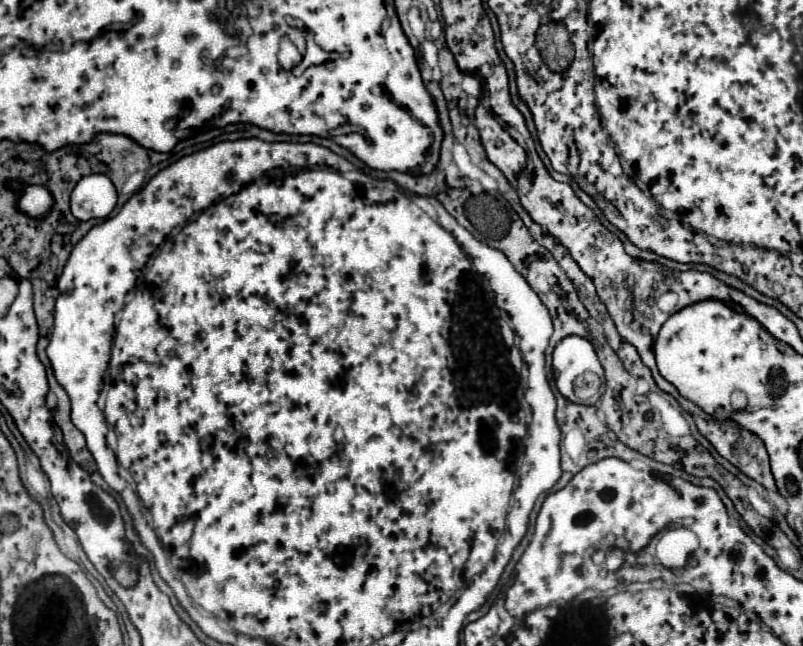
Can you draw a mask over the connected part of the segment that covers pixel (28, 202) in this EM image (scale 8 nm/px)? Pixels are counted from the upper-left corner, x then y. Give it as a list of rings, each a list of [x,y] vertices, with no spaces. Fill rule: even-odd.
[[[26,186],[22,198],[18,200],[18,208],[26,210],[26,214],[34,214],[34,218],[42,218],[46,210],[50,210],[50,192],[42,186]]]

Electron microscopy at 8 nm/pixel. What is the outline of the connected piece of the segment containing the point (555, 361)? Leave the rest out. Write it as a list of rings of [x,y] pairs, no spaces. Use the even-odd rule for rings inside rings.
[[[580,336],[562,338],[552,352],[552,368],[556,378],[556,388],[570,402],[580,404],[582,400],[574,394],[574,380],[584,372],[594,372],[604,376],[604,370],[598,362],[598,356],[590,342]]]

